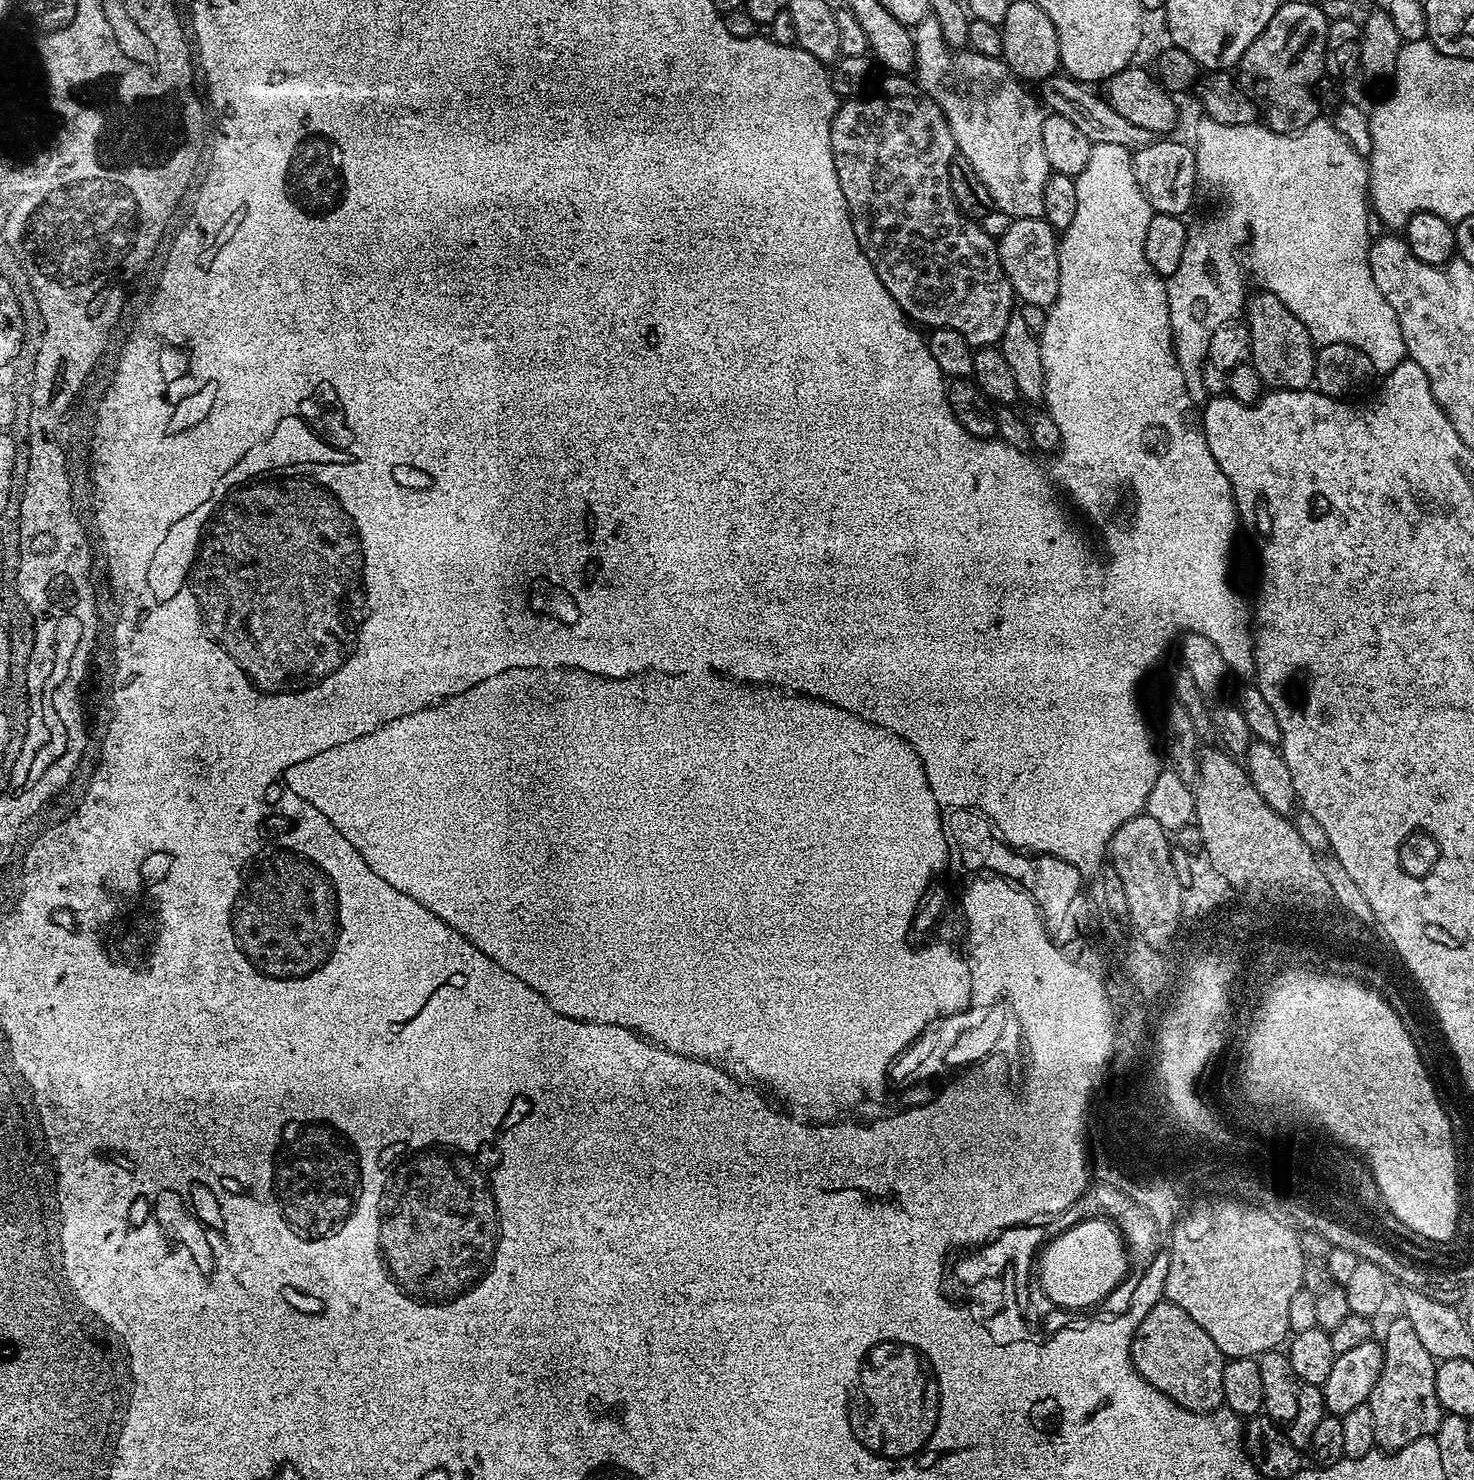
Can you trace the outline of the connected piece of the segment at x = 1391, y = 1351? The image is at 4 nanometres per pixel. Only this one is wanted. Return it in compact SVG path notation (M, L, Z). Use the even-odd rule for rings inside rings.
M1405 1318L1392 1320L1382 1337L1384 1361L1382 1374L1368 1396L1367 1406L1374 1418L1376 1448L1395 1450L1419 1440L1435 1437L1442 1419L1438 1390L1434 1390L1437 1359L1422 1346L1417 1331Z

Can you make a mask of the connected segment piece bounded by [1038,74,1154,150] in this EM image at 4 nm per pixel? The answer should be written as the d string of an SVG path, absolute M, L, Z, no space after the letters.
M1067 74L1047 76L1039 88L1038 96L1043 107L1049 113L1062 118L1070 118L1070 122L1074 122L1074 126L1078 126L1078 130L1082 130L1082 134L1086 134L1086 138L1090 138L1093 145L1109 144L1110 146L1122 146L1129 150L1135 150L1144 148L1154 139L1154 133L1150 130L1122 118L1122 114L1118 114L1118 110L1114 110L1114 106L1110 106L1110 102L1101 93L1099 96L1098 93L1092 92L1096 90L1093 90L1089 85L1079 80L1073 80Z

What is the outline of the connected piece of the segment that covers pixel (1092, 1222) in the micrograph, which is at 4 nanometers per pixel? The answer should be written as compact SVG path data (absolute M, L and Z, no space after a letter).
M1098 1216L1081 1220L1061 1232L1062 1234L1057 1237L1051 1237L1044 1248L1044 1287L1047 1288L1050 1298L1055 1297L1053 1307L1065 1311L1080 1308L1087 1310L1093 1300L1107 1297L1127 1277L1126 1252L1128 1253L1128 1250L1126 1244L1118 1228L1109 1219Z

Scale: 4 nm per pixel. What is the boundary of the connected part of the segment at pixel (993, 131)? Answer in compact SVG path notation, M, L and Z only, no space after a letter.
M933 14L924 16L922 22L914 26L912 41L916 59L916 85L935 98L950 126L950 134L954 134L957 153L964 156L966 162L974 166L978 178L986 182L986 190L990 190L995 211L1005 212L1013 220L1043 217L1042 198L1046 194L1050 169L1046 162L1046 150L1042 146L1042 122L1046 112L1041 101L1024 89L1027 87L1008 69L1001 57L978 54L971 50L953 50L943 37L942 27Z

